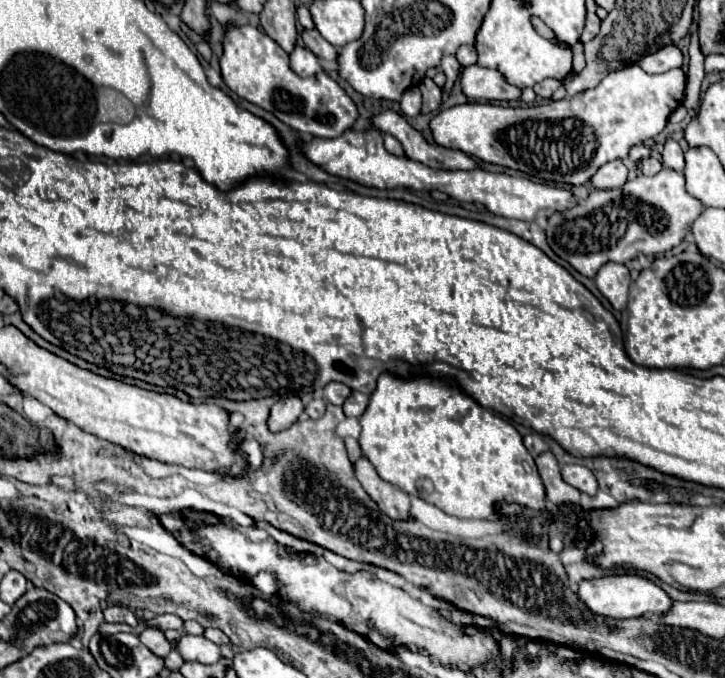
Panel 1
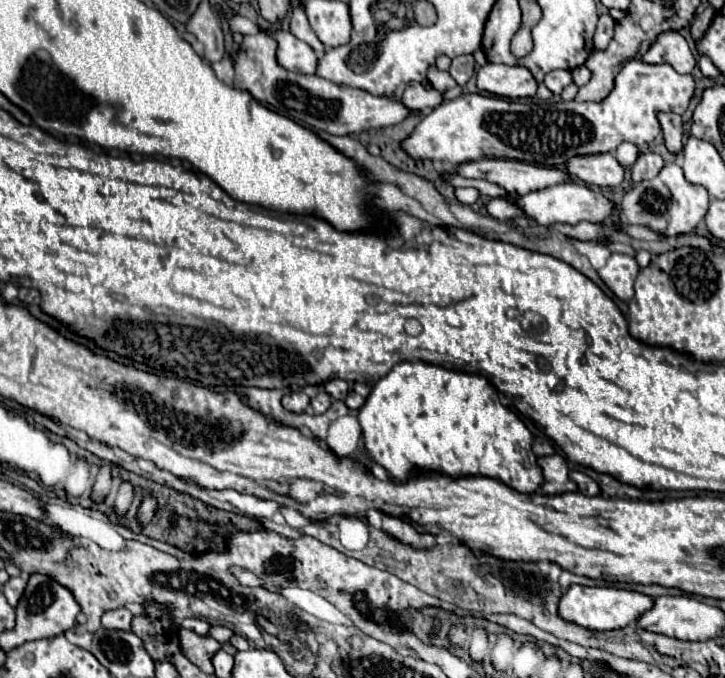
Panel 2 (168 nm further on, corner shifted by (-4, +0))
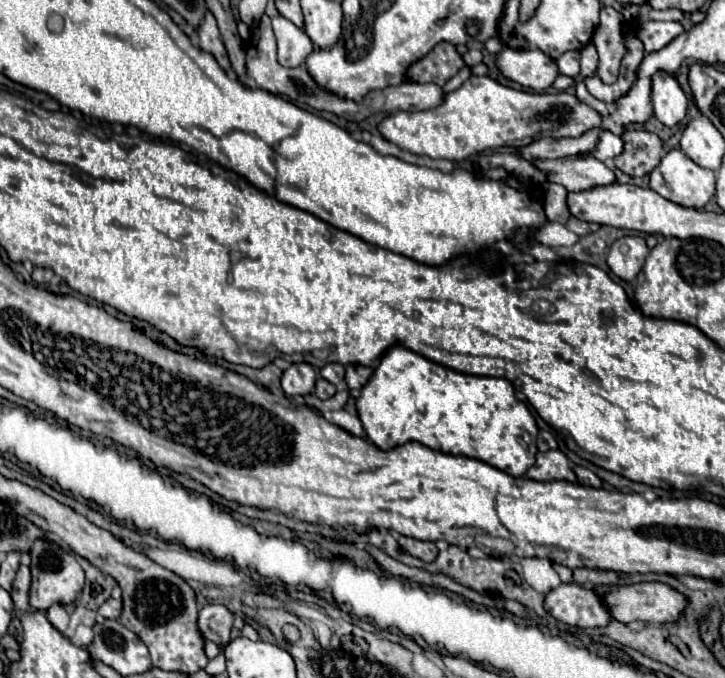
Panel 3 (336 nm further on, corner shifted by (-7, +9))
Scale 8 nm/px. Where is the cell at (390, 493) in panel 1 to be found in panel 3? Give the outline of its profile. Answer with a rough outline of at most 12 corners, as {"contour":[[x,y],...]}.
{"contour":[[400,536],[398,542],[412,556],[432,562],[438,554],[434,542]]}

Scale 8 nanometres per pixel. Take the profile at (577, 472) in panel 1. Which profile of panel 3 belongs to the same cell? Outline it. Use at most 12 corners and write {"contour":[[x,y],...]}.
{"contour":[[574,466],[578,484],[602,486],[602,480],[584,466]]}

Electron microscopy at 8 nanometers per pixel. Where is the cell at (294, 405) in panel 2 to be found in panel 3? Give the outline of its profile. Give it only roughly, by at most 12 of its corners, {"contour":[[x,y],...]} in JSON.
{"contour":[[290,364],[282,374],[282,390],[292,394],[314,392],[316,370]]}

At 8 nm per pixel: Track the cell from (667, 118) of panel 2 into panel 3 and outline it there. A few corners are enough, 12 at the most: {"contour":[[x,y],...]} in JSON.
{"contour":[[668,72],[652,76],[652,110],[664,126],[686,116],[686,94]]}

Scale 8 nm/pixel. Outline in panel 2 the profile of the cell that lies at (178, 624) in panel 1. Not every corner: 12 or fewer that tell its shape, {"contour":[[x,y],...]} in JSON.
{"contour":[[183,619],[181,627],[207,635],[209,623],[203,619]]}

